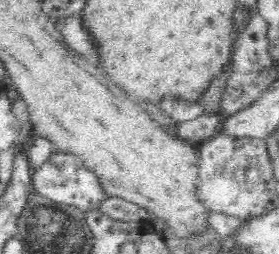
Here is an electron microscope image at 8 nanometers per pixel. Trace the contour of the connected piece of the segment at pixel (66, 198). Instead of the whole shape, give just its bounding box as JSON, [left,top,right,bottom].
[33,151,110,214]

